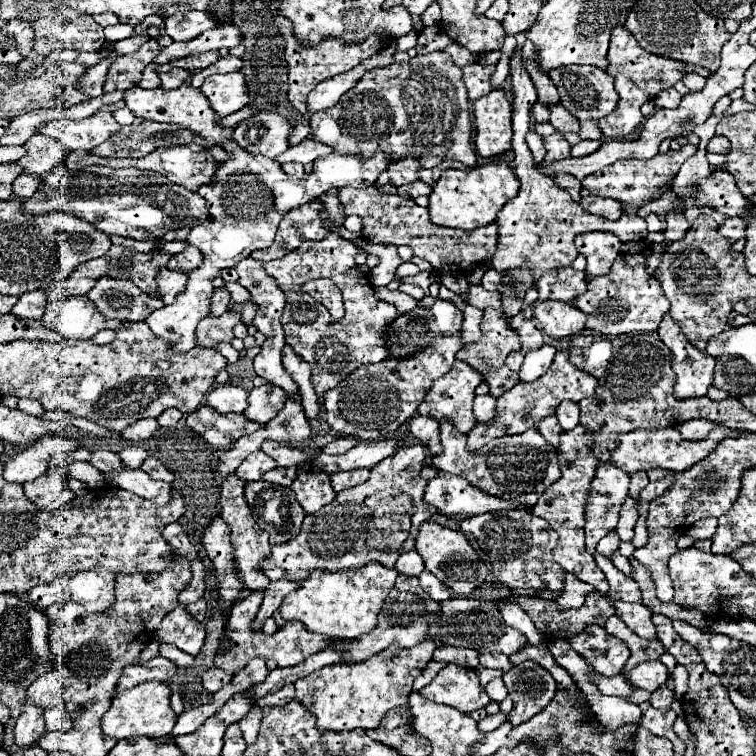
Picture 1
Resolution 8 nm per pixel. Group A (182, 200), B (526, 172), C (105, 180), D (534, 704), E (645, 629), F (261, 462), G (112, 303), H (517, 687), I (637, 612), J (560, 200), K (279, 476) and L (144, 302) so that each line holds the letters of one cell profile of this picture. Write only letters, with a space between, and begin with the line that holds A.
A C
B J
D H
E I
F
G L
K

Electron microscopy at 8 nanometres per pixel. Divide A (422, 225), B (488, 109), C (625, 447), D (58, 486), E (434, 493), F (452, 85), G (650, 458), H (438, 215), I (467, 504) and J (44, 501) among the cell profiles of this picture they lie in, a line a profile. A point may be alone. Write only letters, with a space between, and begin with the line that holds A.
A
B
C G
D J
E I
F
H

